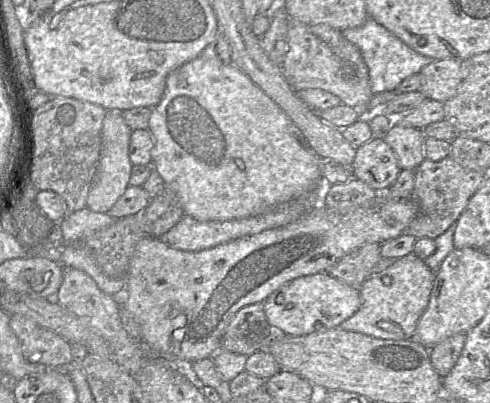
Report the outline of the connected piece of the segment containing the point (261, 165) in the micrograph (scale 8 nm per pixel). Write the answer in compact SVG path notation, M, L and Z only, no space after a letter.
M201 56L172 71L167 79L160 102L152 108L148 130L153 137L152 167L160 175L164 184L177 195L185 216L200 222L229 221L261 214L268 209L303 195L321 182L321 162L310 148L302 133L284 111L265 94L243 71L233 64L221 65Z

